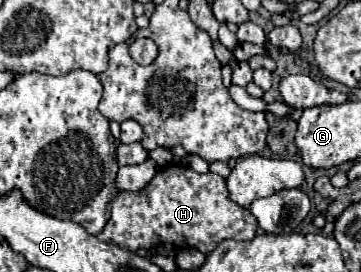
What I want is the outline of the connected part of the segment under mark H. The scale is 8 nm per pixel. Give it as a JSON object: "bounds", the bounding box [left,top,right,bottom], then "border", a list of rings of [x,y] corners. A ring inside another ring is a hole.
{"bounds":[98,165,257,255],"border":[[[166,165],[158,169],[142,191],[120,191],[114,197],[112,217],[98,237],[126,251],[140,247],[154,249],[160,243],[172,243],[176,247],[194,247],[208,255],[224,239],[254,239],[257,229],[254,215],[228,197],[226,181],[220,175],[200,175],[186,165]]]}

